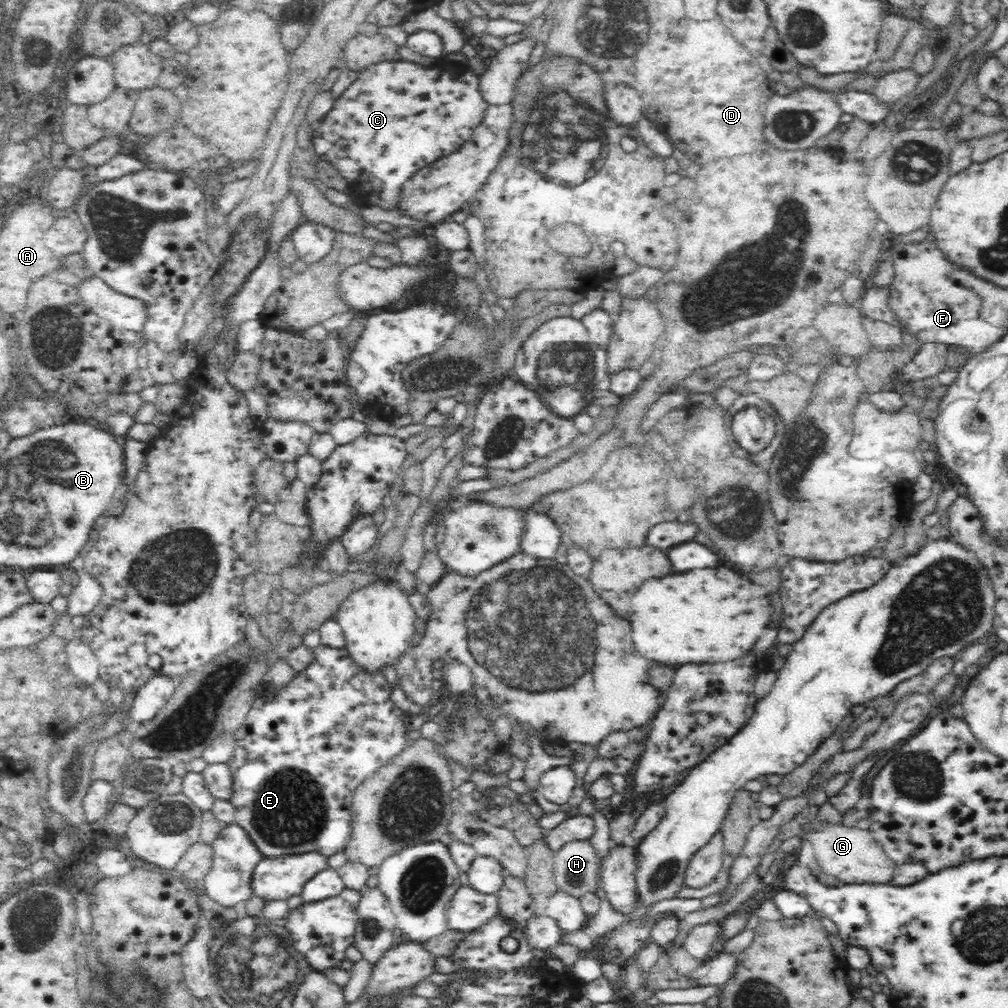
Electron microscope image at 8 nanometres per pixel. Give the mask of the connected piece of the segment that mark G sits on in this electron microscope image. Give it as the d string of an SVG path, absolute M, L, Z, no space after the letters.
M842 823L830 826L824 824L814 830L808 827L803 833L803 840L814 849L821 872L842 880L844 885L888 884L890 874L894 874L896 864L889 860L869 829L861 829L856 825L844 826Z

